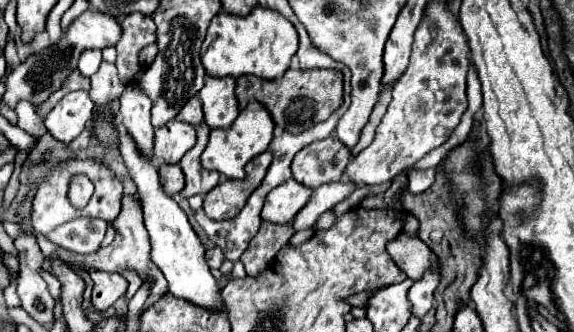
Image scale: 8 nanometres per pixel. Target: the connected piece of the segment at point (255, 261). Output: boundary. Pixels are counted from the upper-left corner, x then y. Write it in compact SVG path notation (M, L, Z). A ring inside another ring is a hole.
M262 223L260 231L256 233L256 237L250 241L248 249L240 257L240 261L246 267L246 273L250 277L256 277L264 269L268 269L274 263L276 253L288 243L292 235L294 235L292 225Z

